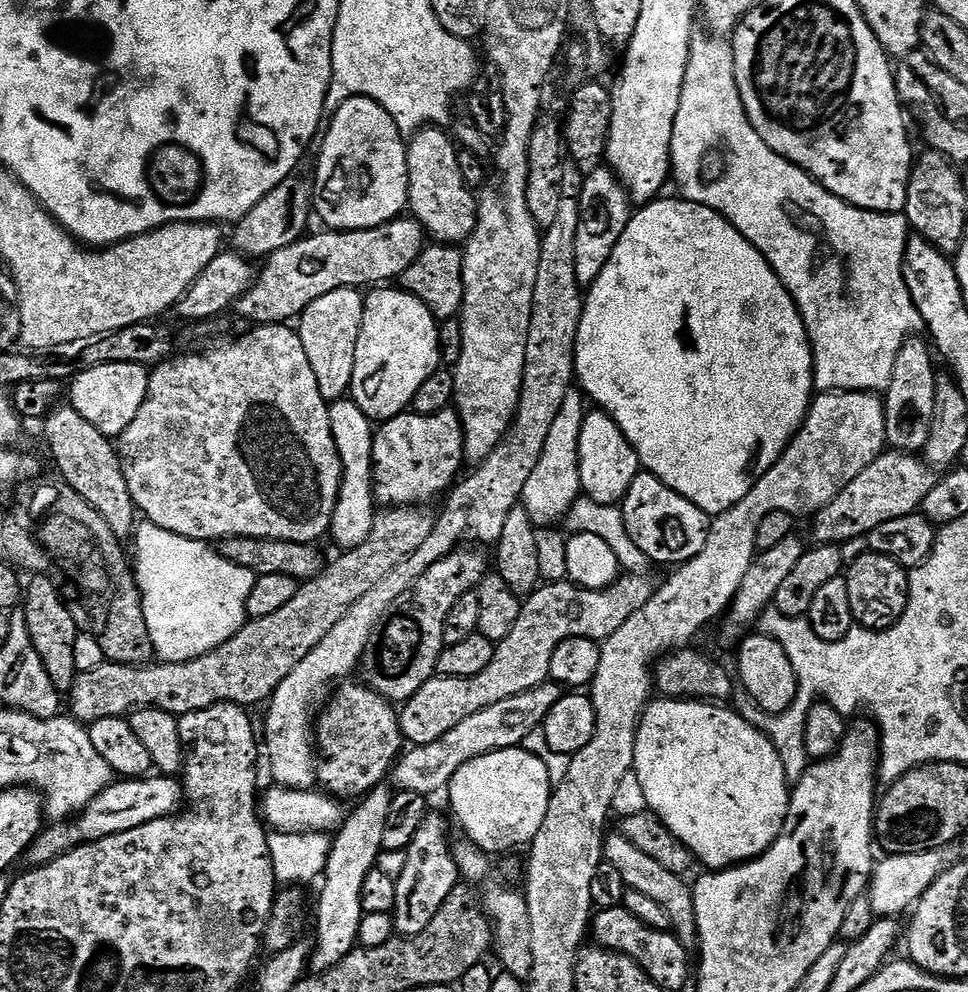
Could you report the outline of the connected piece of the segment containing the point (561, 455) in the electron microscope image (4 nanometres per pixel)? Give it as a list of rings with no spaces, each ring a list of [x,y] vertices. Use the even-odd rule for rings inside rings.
[[[573,386],[562,401],[554,422],[550,425],[550,434],[546,437],[546,446],[542,446],[542,458],[538,458],[538,466],[530,473],[530,479],[526,481],[522,506],[526,514],[530,514],[532,521],[536,523],[536,537],[538,538],[538,570],[541,577],[548,582],[560,582],[567,577],[566,570],[566,546],[568,541],[565,533],[576,535],[578,533],[594,534],[606,542],[610,550],[620,560],[620,567],[629,575],[644,576],[650,569],[650,561],[646,557],[626,530],[623,511],[613,504],[594,502],[585,496],[580,496],[580,459],[578,458],[578,446],[582,434],[582,422],[586,415],[586,397],[579,387]],[[563,518],[565,533],[560,533],[556,528],[544,528],[547,524],[556,524]]]

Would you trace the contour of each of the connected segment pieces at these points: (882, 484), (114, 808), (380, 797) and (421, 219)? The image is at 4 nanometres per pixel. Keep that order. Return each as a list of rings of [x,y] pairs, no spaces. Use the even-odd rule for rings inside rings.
[[[885,450],[854,482],[847,484],[811,521],[816,544],[844,546],[847,540],[867,537],[874,526],[890,522],[890,518],[913,515],[923,505],[926,494],[934,490],[938,479],[937,469],[927,464],[919,455],[895,450]]]
[[[149,774],[143,778],[117,779],[109,784],[106,790],[102,790],[98,798],[90,801],[84,807],[84,811],[75,818],[45,827],[35,842],[29,846],[26,860],[29,860],[29,865],[32,866],[49,864],[78,844],[87,844],[119,832],[134,830],[146,822],[154,822],[164,816],[173,815],[181,807],[179,804],[183,805],[185,800],[181,781],[176,778],[169,778],[163,774]]]
[[[388,786],[372,789],[355,805],[357,808],[353,812],[349,811],[345,815],[343,824],[331,837],[329,858],[322,875],[324,885],[320,888],[320,901],[316,904],[316,948],[314,944],[310,956],[313,973],[330,970],[357,947],[360,919],[366,915],[360,897],[362,882],[366,880],[366,874],[376,867],[376,859],[384,851],[382,830],[386,830],[386,818],[390,814],[393,795],[393,789]]]
[[[440,126],[421,128],[407,141],[408,145],[408,208],[415,220],[423,226],[425,233],[433,241],[442,244],[463,245],[472,237],[476,229],[477,197],[473,189],[466,186],[462,178],[462,166],[460,165],[460,152],[458,145],[451,135],[444,133]]]

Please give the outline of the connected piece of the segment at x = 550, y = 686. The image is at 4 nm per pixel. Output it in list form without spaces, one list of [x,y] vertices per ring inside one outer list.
[[[545,682],[537,688],[526,690],[524,694],[514,694],[514,698],[506,698],[506,702],[494,702],[494,706],[486,706],[486,710],[478,714],[470,714],[470,718],[458,722],[454,730],[442,734],[438,742],[409,747],[397,759],[390,773],[391,783],[397,789],[422,794],[425,798],[431,797],[431,792],[443,793],[454,774],[458,774],[458,770],[462,770],[466,762],[498,750],[521,747],[525,743],[523,740],[535,728],[537,731],[543,725],[546,714],[550,714],[550,706],[554,706],[561,695],[561,685]]]

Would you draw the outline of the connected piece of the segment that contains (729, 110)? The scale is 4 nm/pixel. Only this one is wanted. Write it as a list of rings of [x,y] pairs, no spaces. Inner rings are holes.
[[[693,35],[690,58],[686,66],[686,82],[682,86],[682,102],[678,106],[678,118],[674,118],[674,130],[672,131],[672,166],[671,175],[674,184],[680,187],[679,195],[685,200],[701,204],[707,208],[725,216],[750,243],[764,255],[766,262],[778,274],[778,278],[786,286],[786,290],[792,295],[792,301],[804,319],[804,325],[808,331],[808,337],[812,343],[812,382],[817,393],[821,392],[875,392],[883,393],[890,382],[890,374],[894,374],[894,358],[898,356],[898,350],[904,345],[904,341],[913,334],[919,333],[924,328],[923,318],[911,301],[910,292],[903,281],[904,250],[910,237],[910,225],[908,217],[894,212],[868,212],[865,208],[855,208],[853,204],[846,203],[842,198],[830,194],[817,180],[813,180],[796,164],[792,164],[784,156],[779,156],[754,130],[754,126],[744,113],[742,98],[738,94],[738,82],[734,74],[734,54],[731,43],[711,35]]]

